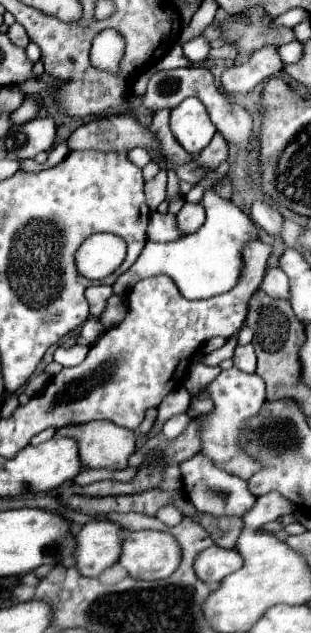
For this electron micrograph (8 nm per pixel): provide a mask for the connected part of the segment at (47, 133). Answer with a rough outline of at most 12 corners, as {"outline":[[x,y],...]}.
{"outline":[[37,117],[17,127],[17,159],[55,143],[57,125]]}

